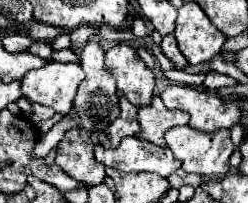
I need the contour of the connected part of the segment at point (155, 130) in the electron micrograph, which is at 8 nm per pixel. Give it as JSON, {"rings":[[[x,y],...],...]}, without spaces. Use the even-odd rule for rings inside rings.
{"rings":[[[153,97],[153,103],[149,107],[139,109],[137,121],[141,125],[141,139],[164,147],[165,131],[177,125],[187,125],[187,113],[167,109],[159,97]]]}

